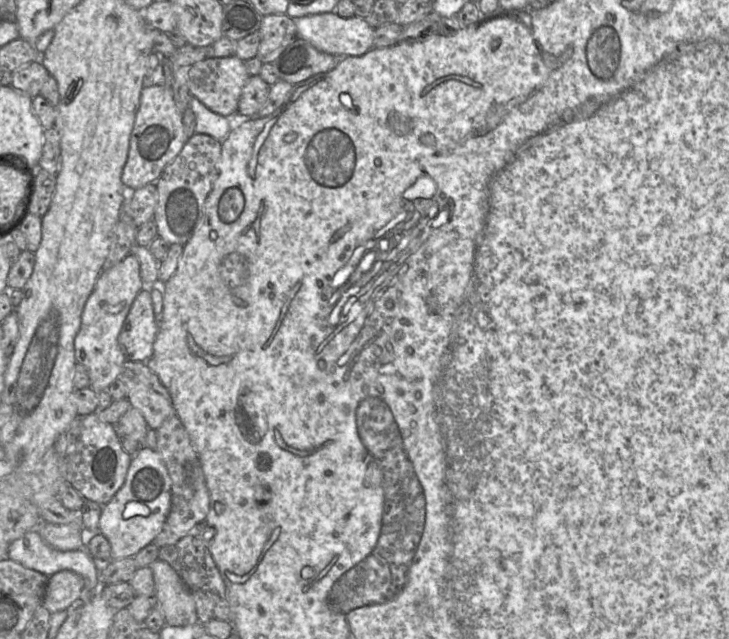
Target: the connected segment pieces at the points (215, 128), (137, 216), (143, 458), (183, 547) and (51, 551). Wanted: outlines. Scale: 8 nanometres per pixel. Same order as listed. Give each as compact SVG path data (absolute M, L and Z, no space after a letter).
M194 96L190 99L190 107L196 117L196 133L210 135L222 142L234 127L234 119L211 111Z
M149 183L141 188L128 192L122 204L122 209L130 215L137 227L153 220L158 202L158 191L155 183Z
M140 447L132 460L122 487L113 498L102 507L98 532L103 534L111 545L111 560L134 557L142 548L153 543L163 527L171 508L171 478L167 468L155 449Z
M207 522L197 524L185 537L172 545L159 548L158 559L167 562L179 575L196 604L198 623L210 620L230 621L232 611L224 580L210 553L212 527Z
M33 532L32 537L25 537L25 534L14 540L8 548L8 558L21 564L22 566L38 571L43 575L50 577L63 570L73 571L79 574L84 580L84 587L81 597L75 602L75 607L79 607L89 601L91 597L99 590L101 583L99 581L99 569L95 561L86 549L59 551L49 546L39 533Z

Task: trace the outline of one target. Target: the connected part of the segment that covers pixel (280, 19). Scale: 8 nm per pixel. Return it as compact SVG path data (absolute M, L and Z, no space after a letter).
M287 14L263 16L260 28L260 44L256 57L264 63L273 63L283 51L298 38L295 20Z

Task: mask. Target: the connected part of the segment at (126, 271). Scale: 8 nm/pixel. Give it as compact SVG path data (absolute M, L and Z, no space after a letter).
M129 254L115 266L101 272L85 303L80 329L74 341L75 361L87 369L90 388L97 393L107 390L120 377L126 357L121 351L118 337L134 299L144 287L139 260Z

